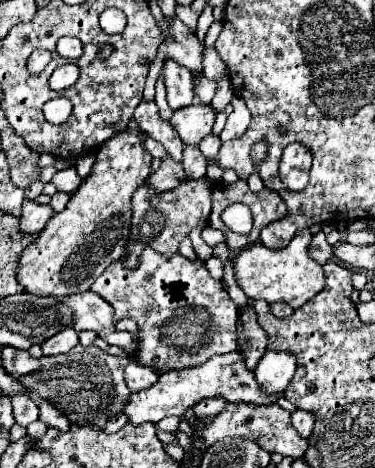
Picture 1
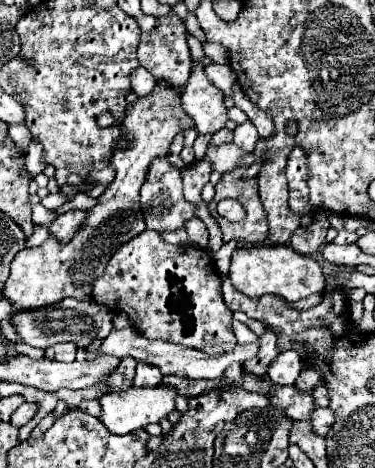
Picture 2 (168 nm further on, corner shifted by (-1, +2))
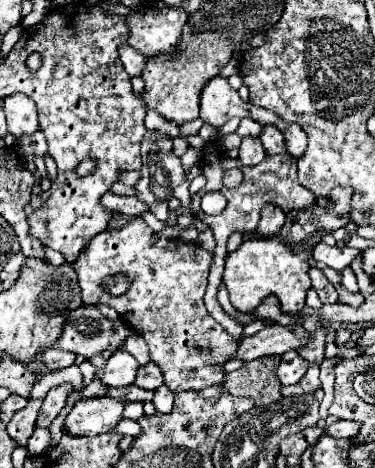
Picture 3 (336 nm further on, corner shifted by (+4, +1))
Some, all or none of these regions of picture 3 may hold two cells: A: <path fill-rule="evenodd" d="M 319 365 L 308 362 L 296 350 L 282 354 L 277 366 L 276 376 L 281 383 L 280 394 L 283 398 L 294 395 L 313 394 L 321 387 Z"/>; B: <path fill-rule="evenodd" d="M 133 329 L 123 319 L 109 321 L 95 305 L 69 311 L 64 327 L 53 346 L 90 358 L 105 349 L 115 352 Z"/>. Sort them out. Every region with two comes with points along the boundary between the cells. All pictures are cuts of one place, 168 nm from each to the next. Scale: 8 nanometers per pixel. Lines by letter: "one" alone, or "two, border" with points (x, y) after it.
A: two, border (309, 363), (303, 375), (296, 382), (291, 385), (281, 386)
B: one

